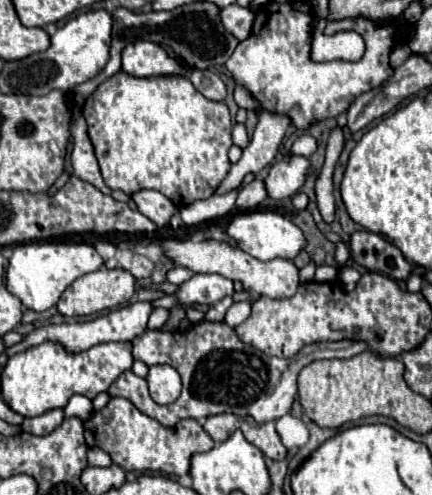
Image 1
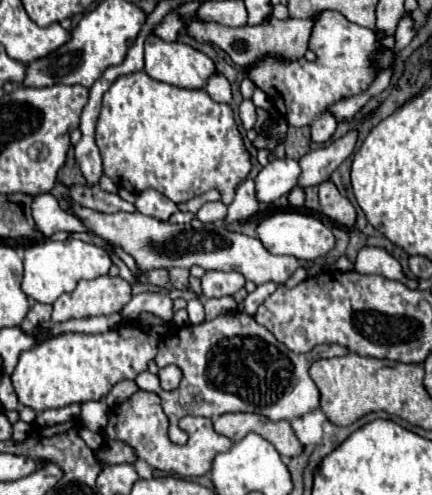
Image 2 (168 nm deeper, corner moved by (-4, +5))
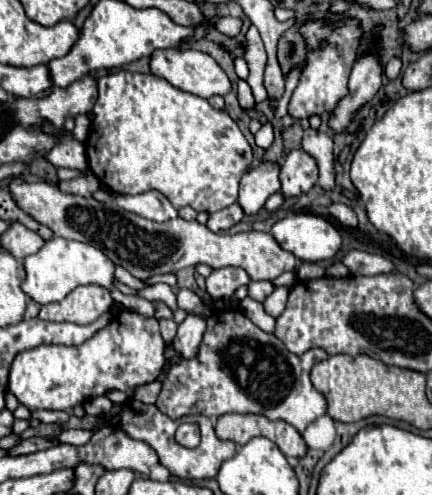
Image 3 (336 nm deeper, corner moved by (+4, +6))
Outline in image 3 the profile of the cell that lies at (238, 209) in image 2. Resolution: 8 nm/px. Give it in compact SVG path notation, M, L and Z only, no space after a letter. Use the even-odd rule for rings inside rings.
M232 203L230 207L212 213L210 219L208 219L208 223L206 223L206 227L208 227L210 231L214 231L214 233L220 233L220 231L226 231L226 229L230 229L232 225L240 223L242 219L244 219L242 207L240 207L238 203Z

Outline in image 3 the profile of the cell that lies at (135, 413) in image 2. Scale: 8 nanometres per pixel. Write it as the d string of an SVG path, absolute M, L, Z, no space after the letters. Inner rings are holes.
M136 401L136 405L134 403L122 405L122 411L120 411L118 419L120 419L120 429L128 437L148 443L158 453L160 463L174 477L180 477L180 479L212 479L212 477L216 477L222 461L226 461L228 457L232 457L232 453L236 451L236 445L232 441L222 441L222 439L218 439L214 435L214 427L212 427L210 419L204 417L204 415L188 415L188 417L180 417L180 419L174 421L168 415L160 413L156 405L146 405L146 403ZM180 423L196 423L200 427L202 441L200 441L198 447L188 449L188 447L182 447L180 443L176 443L174 433L176 433L176 429L178 429Z

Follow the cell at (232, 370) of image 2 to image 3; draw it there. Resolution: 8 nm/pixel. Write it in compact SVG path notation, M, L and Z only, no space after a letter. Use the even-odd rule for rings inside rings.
M226 309L226 311L222 311L222 315L220 315L220 311L212 311L206 321L208 321L208 329L202 337L196 357L184 359L178 355L164 379L162 391L156 399L156 407L162 413L166 413L172 419L190 415L192 411L204 413L206 417L212 417L212 415L220 417L224 413L258 413L272 421L282 419L282 421L294 425L300 433L306 429L306 425L310 425L318 417L326 415L326 399L310 383L312 365L316 361L322 361L328 357L328 353L324 349L314 347L314 349L306 351L304 355L294 355L284 347L284 343L276 335L266 333L260 327L256 327L238 309Z

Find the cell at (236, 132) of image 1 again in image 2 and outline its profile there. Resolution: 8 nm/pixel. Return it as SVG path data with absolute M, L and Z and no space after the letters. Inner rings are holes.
M244 100L240 104L240 120L242 120L244 130L254 128L254 124L256 124L256 106L252 104L252 100Z

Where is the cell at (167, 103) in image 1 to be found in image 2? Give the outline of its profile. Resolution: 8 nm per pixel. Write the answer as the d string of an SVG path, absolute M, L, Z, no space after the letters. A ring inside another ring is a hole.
M132 72L116 78L104 94L102 112L96 124L96 144L100 148L104 174L116 186L126 188L132 194L152 188L176 204L216 188L220 192L220 202L228 206L236 194L236 186L244 182L252 170L250 152L244 146L244 138L228 104L214 102L204 90L186 90L158 82L146 72Z

